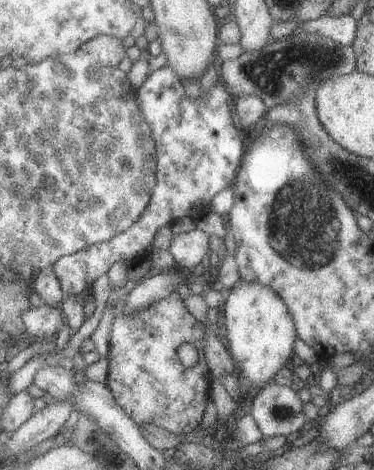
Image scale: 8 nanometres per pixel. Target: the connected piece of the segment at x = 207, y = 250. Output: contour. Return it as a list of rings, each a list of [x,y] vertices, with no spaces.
[[[201,229],[175,236],[170,250],[177,258],[179,267],[190,272],[194,271],[198,264],[202,264],[208,254],[214,255],[211,236]]]

